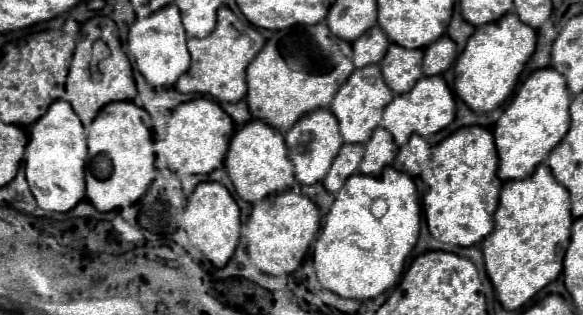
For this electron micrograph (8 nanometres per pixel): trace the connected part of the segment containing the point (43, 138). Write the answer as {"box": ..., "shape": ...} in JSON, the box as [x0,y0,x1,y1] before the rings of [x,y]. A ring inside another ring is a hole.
{"box":[24,100,86,212],"shape":[[[64,100],[50,104],[48,112],[36,120],[28,130],[28,144],[24,152],[24,172],[30,192],[36,198],[38,208],[50,212],[68,212],[84,200],[84,166],[86,166],[86,134],[80,118],[72,106]]]}

